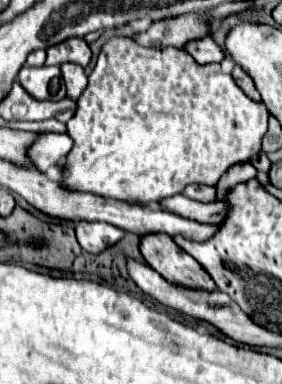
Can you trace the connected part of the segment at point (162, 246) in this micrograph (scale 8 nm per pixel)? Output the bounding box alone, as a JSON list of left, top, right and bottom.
[141,233,217,291]

